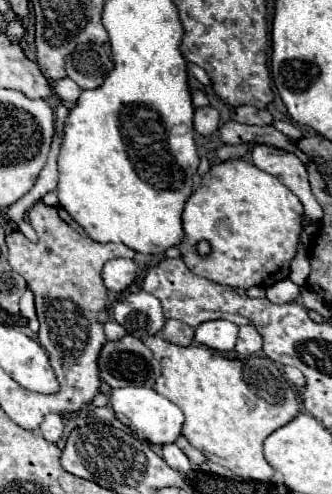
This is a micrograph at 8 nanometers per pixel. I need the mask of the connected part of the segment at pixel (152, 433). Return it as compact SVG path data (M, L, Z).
M123 387L123 389L111 389L109 403L117 415L117 419L131 429L131 433L143 441L155 443L155 445L165 445L165 443L175 443L175 439L181 435L181 427L185 421L183 411L159 395L155 389L149 387Z

